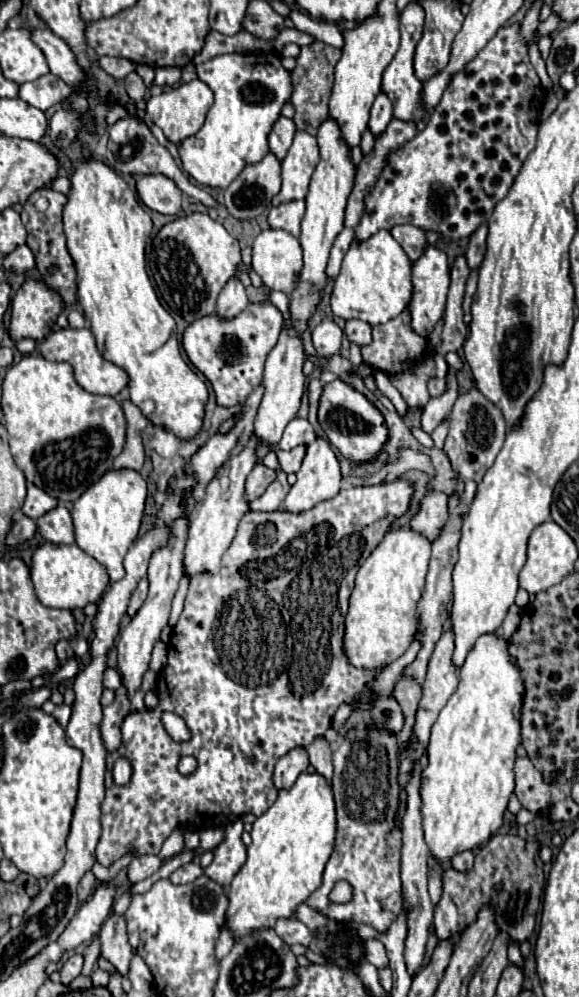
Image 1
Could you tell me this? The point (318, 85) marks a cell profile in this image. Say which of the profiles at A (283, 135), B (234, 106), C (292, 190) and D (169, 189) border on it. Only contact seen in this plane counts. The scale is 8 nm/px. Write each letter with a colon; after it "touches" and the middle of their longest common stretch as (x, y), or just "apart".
A: touches (294, 124)
B: touches (292, 85)
C: touches (306, 131)
D: apart

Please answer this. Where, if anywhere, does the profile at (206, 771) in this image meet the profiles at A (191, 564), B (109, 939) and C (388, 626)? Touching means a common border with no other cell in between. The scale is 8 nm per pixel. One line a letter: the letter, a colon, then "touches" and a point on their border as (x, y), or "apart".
A: touches (225, 551)
B: apart
C: touches (354, 665)

